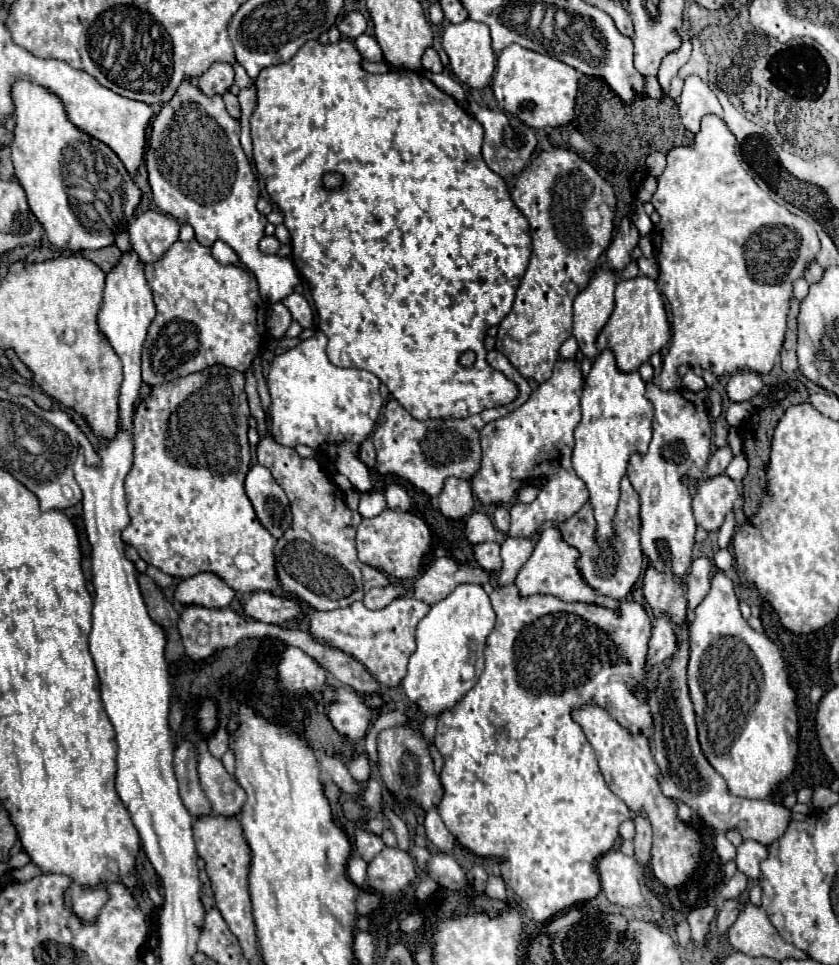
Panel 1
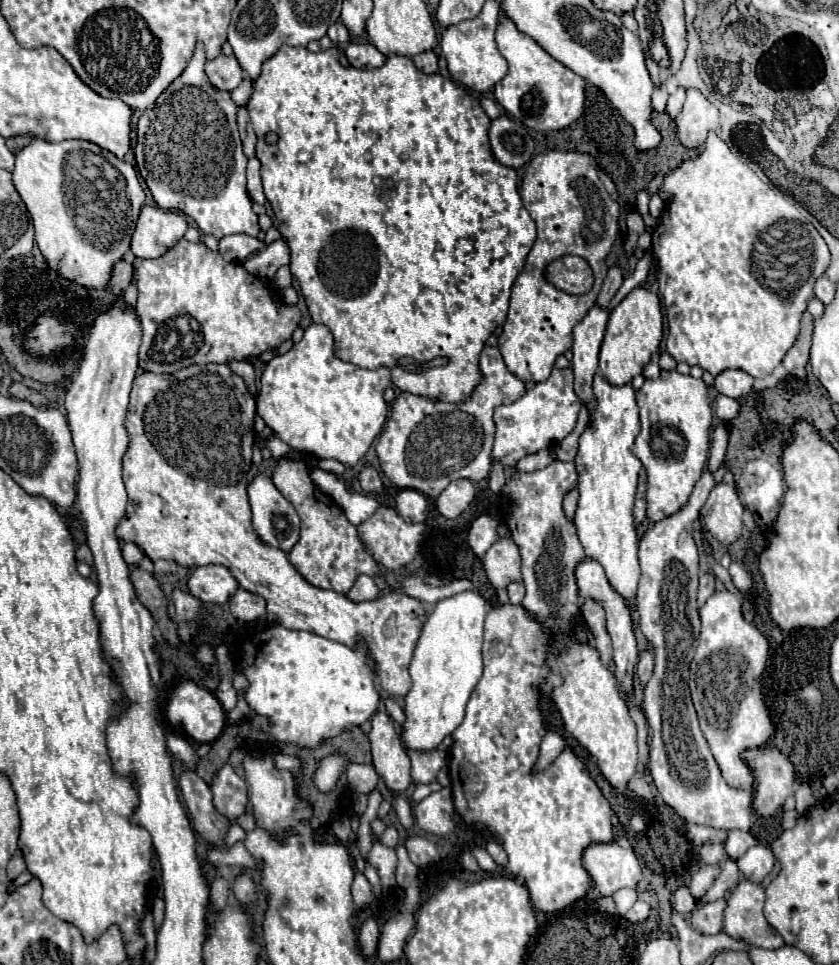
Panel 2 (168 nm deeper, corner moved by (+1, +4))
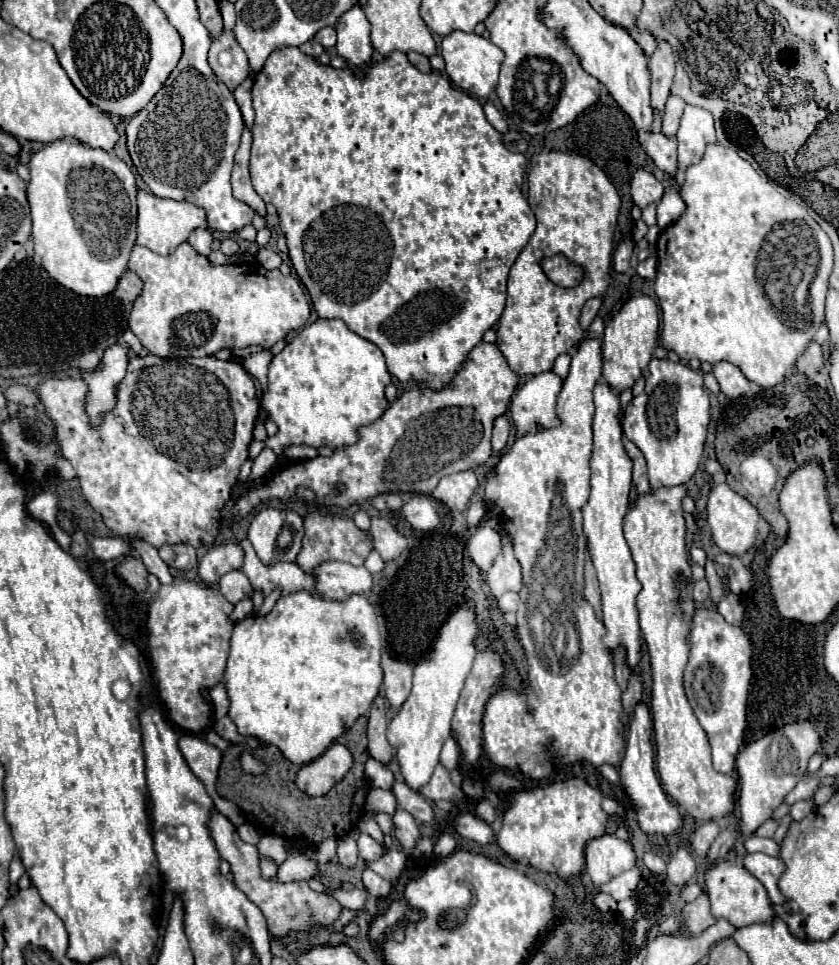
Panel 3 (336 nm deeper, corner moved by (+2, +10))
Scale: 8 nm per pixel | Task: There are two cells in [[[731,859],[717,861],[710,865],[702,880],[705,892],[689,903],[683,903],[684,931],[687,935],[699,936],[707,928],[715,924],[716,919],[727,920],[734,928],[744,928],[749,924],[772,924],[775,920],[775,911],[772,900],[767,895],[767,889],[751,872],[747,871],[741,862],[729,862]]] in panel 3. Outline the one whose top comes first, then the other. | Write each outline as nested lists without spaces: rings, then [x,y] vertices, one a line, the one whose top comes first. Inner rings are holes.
[[[731,859],[717,861],[710,865],[702,880],[705,893],[710,898],[710,909],[715,919],[727,920],[734,928],[744,928],[749,924],[772,924],[775,920],[775,911],[772,900],[767,895],[767,889],[751,872],[747,871],[741,862],[729,862]]]
[[[702,893],[695,900],[683,903],[683,918],[685,918],[684,931],[687,935],[699,936],[707,928],[715,924],[716,919],[712,916],[710,909],[710,898],[707,893]]]

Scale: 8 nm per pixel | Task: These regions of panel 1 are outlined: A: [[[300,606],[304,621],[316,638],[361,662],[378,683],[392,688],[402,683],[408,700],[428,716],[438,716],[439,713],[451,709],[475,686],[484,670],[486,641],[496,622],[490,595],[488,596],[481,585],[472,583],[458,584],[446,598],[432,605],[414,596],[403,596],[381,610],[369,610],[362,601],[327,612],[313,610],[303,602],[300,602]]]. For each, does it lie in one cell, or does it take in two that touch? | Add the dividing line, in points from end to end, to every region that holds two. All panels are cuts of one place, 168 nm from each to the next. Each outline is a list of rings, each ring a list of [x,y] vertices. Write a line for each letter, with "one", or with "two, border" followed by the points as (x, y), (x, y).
A: two, border (430, 605), (415, 627), (415, 649), (408, 658), (402, 682)

